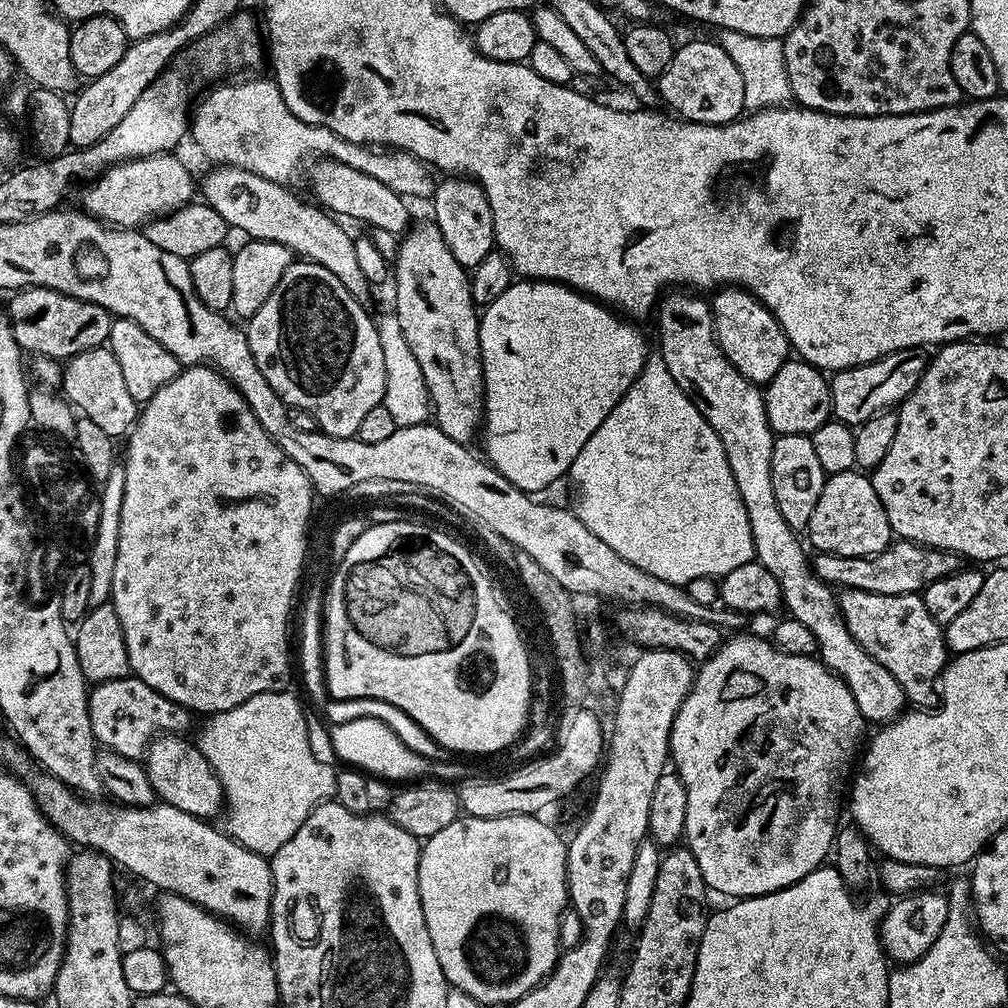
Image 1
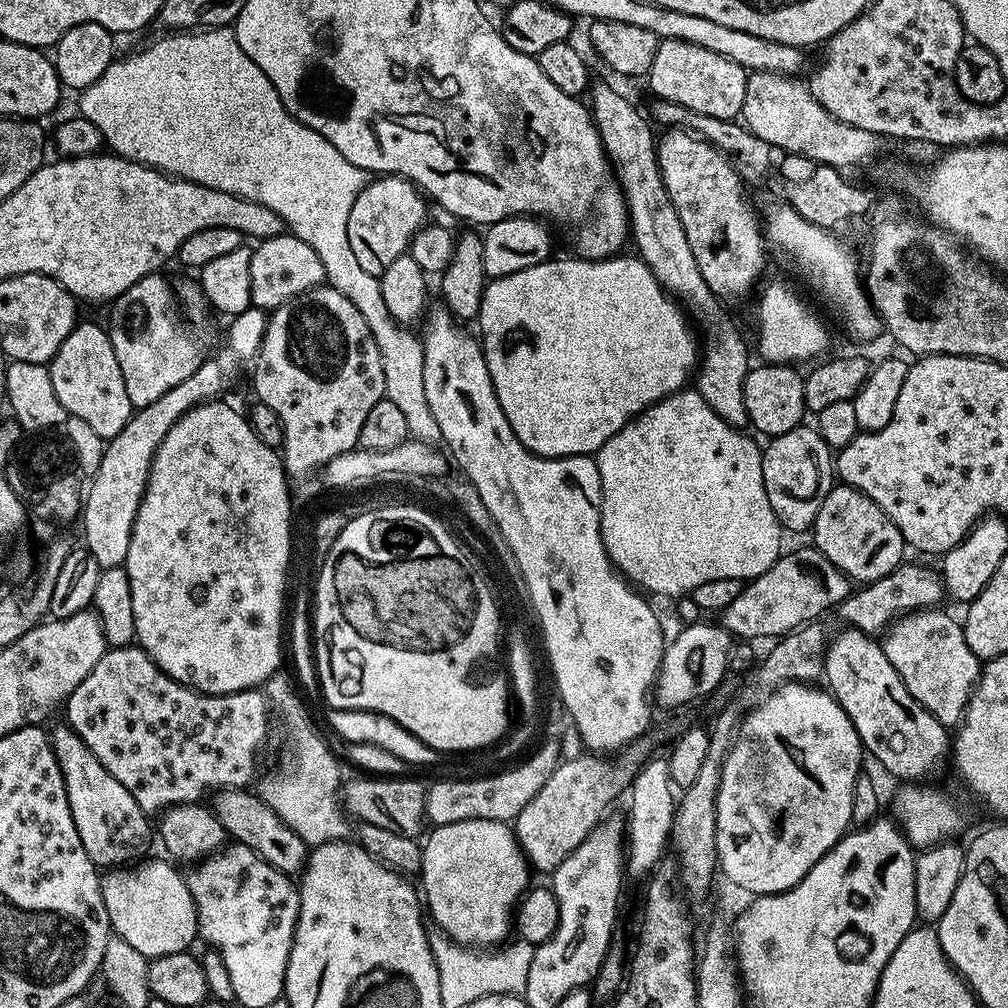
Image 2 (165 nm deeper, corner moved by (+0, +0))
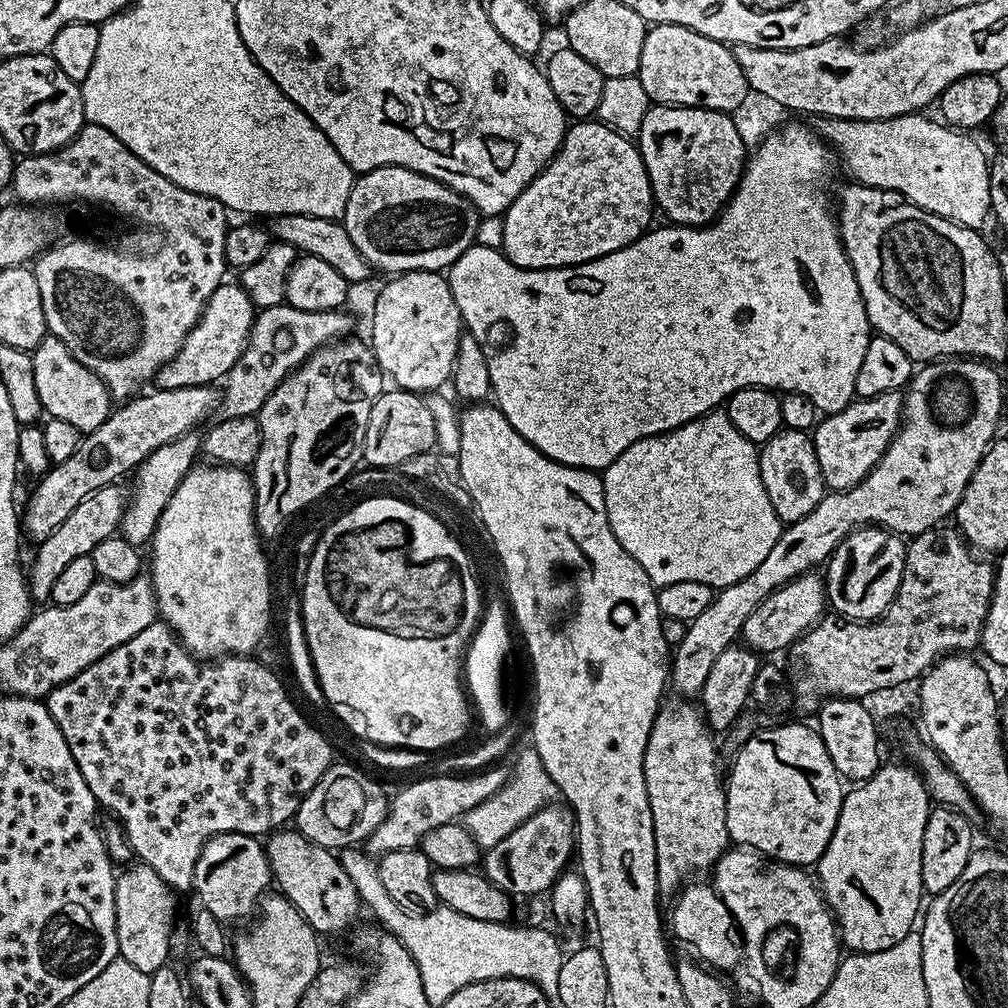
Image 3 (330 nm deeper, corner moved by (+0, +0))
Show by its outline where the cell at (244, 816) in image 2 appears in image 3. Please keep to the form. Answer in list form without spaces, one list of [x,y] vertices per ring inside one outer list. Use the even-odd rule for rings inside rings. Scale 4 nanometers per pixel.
[[[277,830],[267,837],[266,851],[275,887],[280,887],[277,889],[321,937],[344,932],[355,922],[356,915],[362,912],[360,892],[350,882],[350,874],[342,870],[339,855],[333,849],[311,844],[298,831]]]

